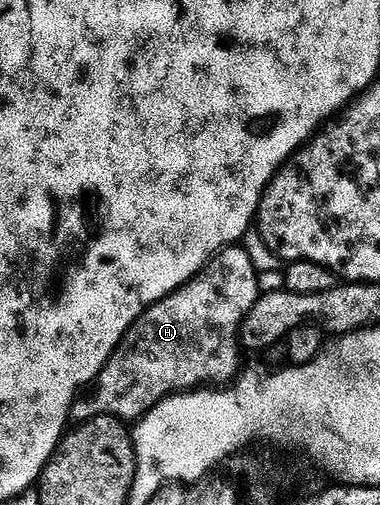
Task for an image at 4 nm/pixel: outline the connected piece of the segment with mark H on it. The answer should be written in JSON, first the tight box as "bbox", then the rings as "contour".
{"bbox":[77,248,261,424],"contour":[[[232,248],[223,251],[198,278],[187,283],[176,294],[171,294],[163,302],[151,307],[131,327],[117,356],[107,363],[107,367],[97,379],[91,410],[83,405],[78,407],[77,414],[80,414],[80,419],[86,420],[92,415],[110,416],[131,424],[172,394],[207,388],[212,384],[230,383],[239,370],[239,330],[243,326],[245,316],[249,316],[253,304],[261,296],[259,281],[261,275],[246,249]]]}

